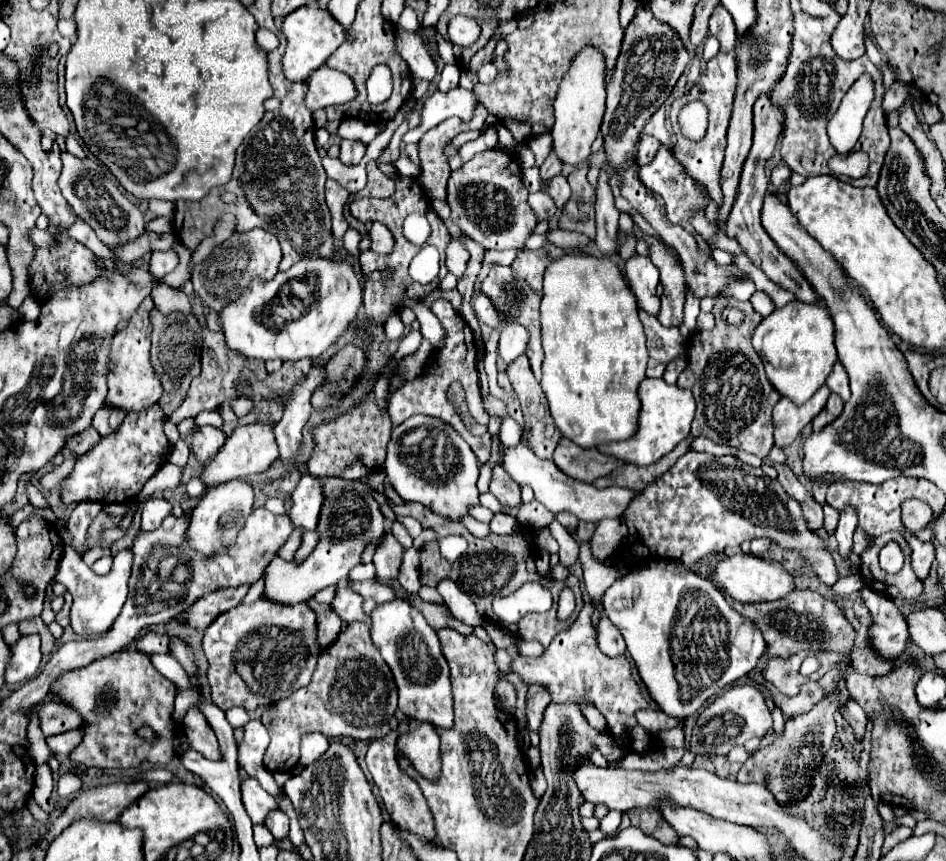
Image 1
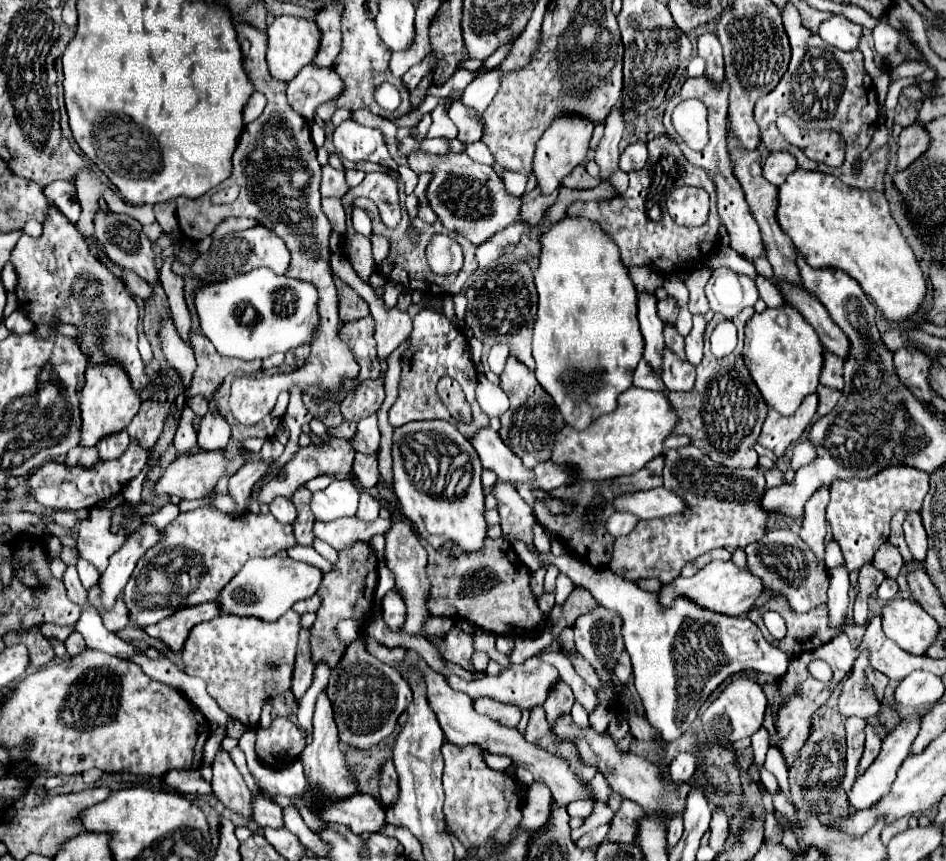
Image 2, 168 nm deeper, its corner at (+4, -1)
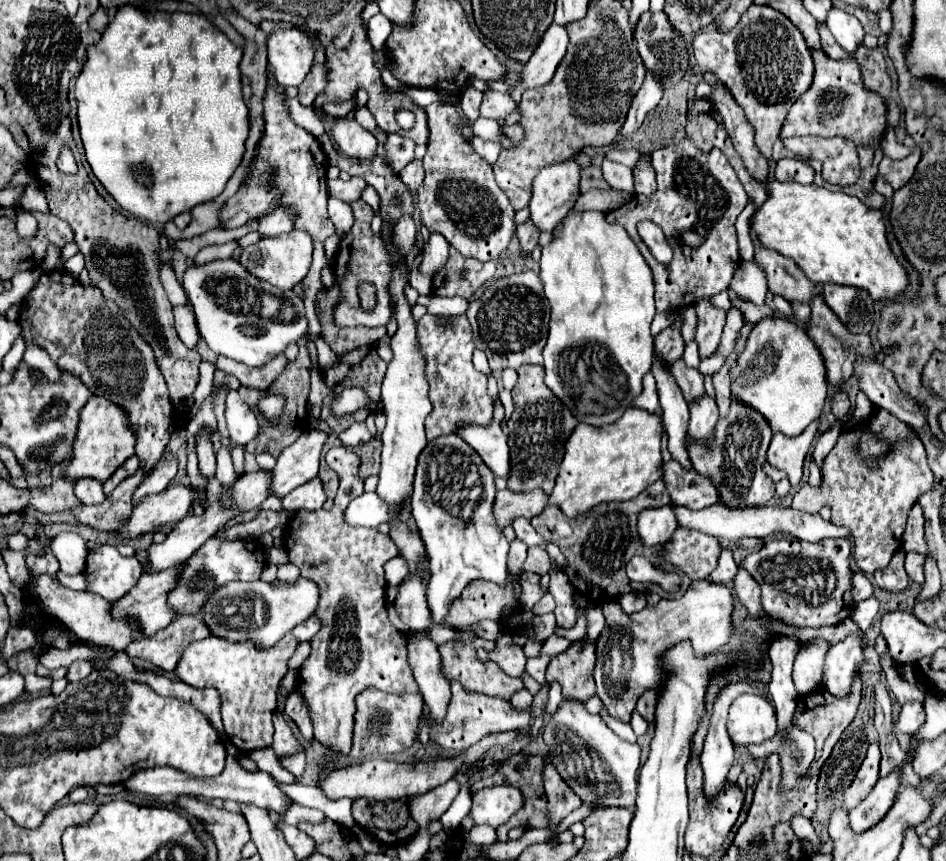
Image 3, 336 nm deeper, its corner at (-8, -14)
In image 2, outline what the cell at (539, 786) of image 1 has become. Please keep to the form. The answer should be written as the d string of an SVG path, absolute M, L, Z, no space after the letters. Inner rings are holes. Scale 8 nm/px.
M534 781L528 787L526 802L522 808L520 829L538 828L547 821L551 808L552 794L549 788L541 782Z

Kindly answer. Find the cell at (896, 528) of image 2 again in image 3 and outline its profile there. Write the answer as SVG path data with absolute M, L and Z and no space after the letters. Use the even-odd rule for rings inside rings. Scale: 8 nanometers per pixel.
M914 504L910 510L906 530L902 534L902 548L904 552L928 552L926 540L924 540L924 516L920 504Z

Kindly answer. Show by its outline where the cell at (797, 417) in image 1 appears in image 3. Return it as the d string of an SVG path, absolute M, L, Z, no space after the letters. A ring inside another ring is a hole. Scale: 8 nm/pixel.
M818 420L812 422L796 438L786 438L786 436L780 436L780 434L772 436L772 442L770 442L770 448L768 448L768 462L774 468L784 470L786 478L790 480L792 486L798 486L800 480L802 480L802 464L804 464L804 458L808 454L810 444L816 436L818 424L820 424Z

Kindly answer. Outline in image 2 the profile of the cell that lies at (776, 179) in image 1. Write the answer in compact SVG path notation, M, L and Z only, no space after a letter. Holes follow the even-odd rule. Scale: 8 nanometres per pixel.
M772 151L764 163L764 177L780 187L790 173L796 171L796 159L786 151Z

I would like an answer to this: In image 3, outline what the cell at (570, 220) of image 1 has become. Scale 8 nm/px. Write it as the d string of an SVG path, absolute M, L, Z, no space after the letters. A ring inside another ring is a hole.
M588 166L580 170L580 192L588 192L590 188L610 188L602 178L600 166Z

